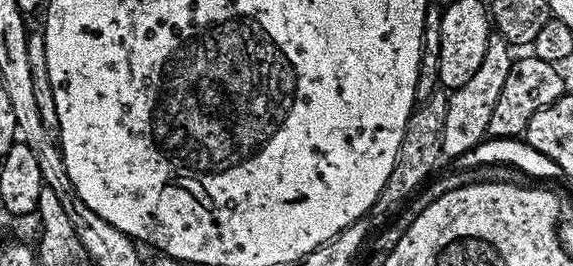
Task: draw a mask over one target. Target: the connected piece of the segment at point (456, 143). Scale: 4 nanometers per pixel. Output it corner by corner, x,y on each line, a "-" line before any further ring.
503,42
498,43
490,45
489,52
493,58
484,62
473,74
473,78
469,78
469,82
465,82
447,96
447,109
443,123
443,143
441,145
441,152
444,157
458,158
464,156
470,148
482,144
487,136
489,118
493,114
493,106
501,94
501,86
505,82
512,61
512,57
507,56
508,45

